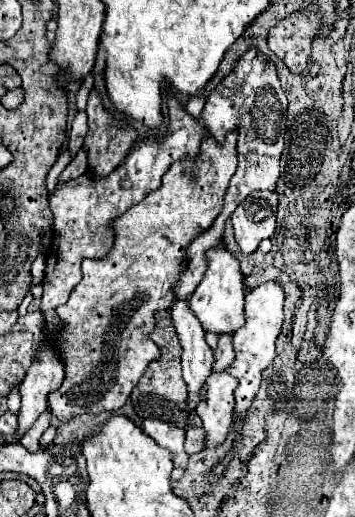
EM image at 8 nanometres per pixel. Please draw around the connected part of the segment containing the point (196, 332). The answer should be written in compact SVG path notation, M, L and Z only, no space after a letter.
M175 300L171 316L183 348L183 380L189 386L189 406L195 408L199 402L199 390L213 370L213 350L205 342L205 330L189 310L187 300Z

